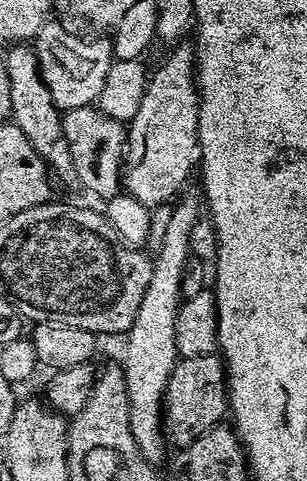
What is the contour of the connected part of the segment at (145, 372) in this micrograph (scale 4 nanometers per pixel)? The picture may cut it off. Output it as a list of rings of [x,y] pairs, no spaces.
[[[185,197],[174,205],[172,219],[168,219],[168,231],[164,231],[164,243],[153,258],[152,283],[148,283],[144,299],[140,299],[140,311],[132,323],[130,332],[124,337],[124,341],[127,341],[124,372],[130,404],[130,426],[140,451],[151,463],[158,463],[162,457],[166,388],[174,366],[180,360],[176,347],[176,319],[178,306],[183,300],[182,276],[192,256],[193,227],[200,218],[197,203],[192,198]]]

